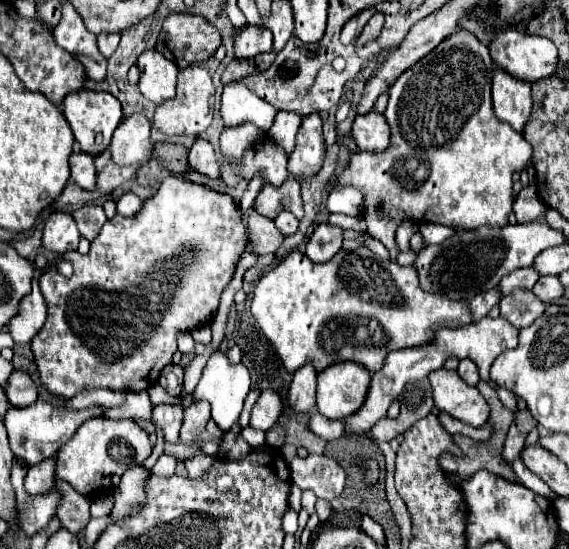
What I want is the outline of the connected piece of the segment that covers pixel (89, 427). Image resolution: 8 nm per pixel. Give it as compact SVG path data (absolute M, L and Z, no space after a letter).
M90 419L84 421L74 433L74 437L58 451L56 475L70 483L82 495L94 495L98 491L112 491L120 483L126 469L142 465L152 453L146 431L134 421L110 421L110 419Z

